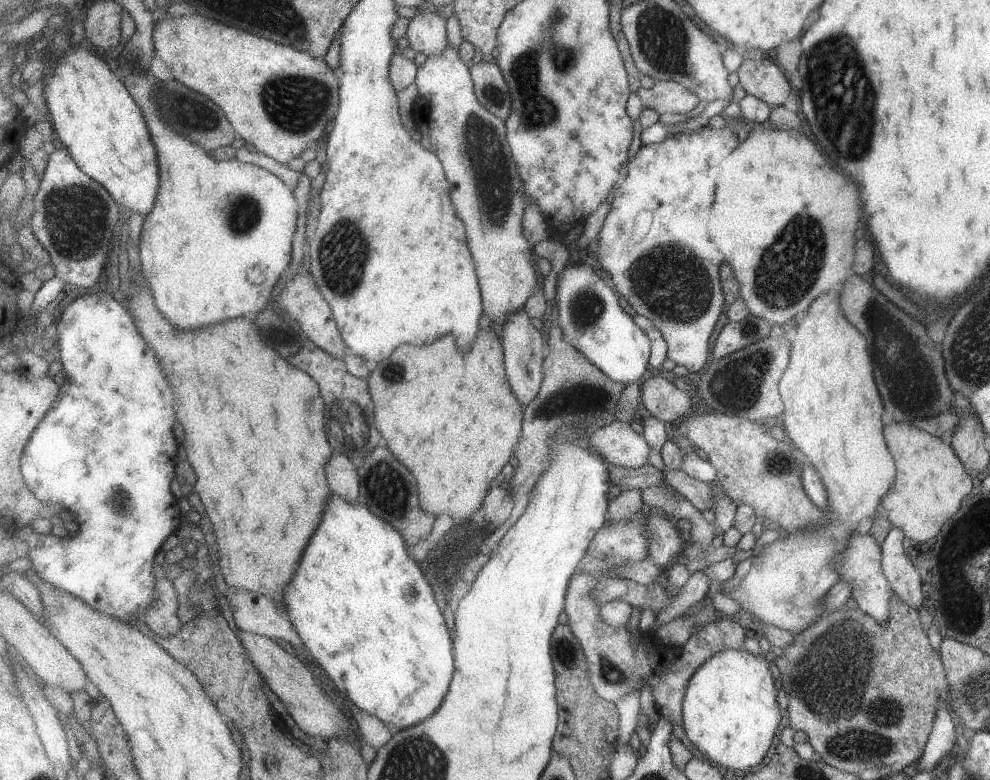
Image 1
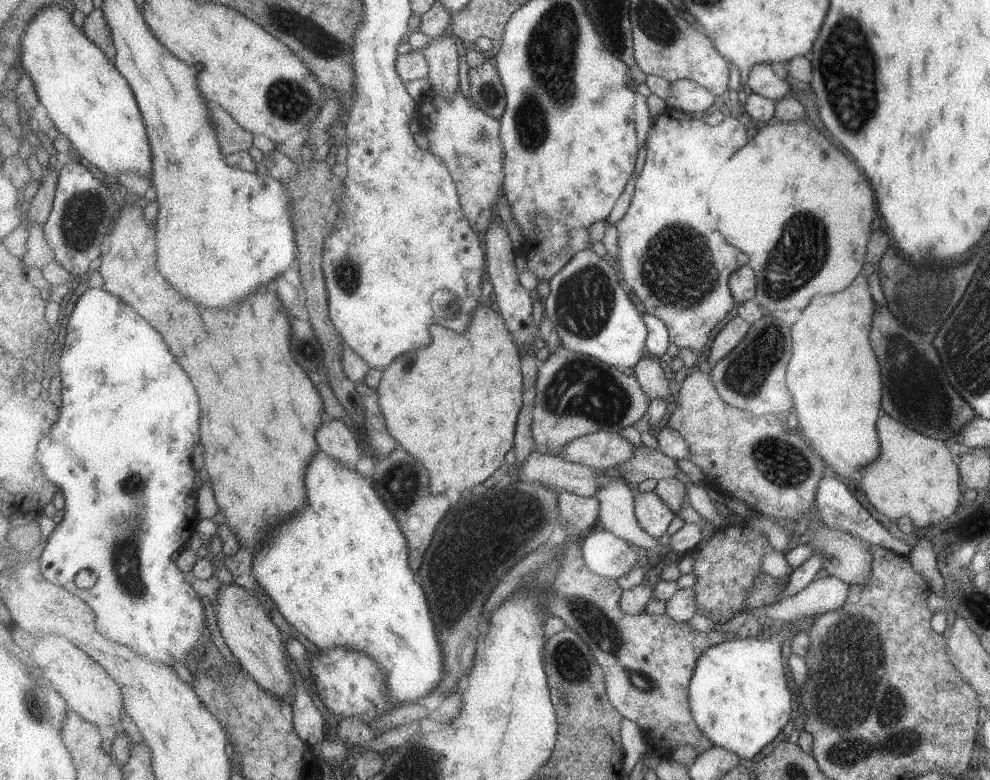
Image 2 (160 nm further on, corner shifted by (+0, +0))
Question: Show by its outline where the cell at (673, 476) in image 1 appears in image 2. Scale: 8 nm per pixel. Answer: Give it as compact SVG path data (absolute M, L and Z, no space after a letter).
M641 445L635 450L635 456L627 460L627 464L619 465L626 481L632 486L641 484L644 480L654 479L656 481L666 478L678 478L688 481L683 476L679 466L669 456L666 456L661 448L653 450Z

